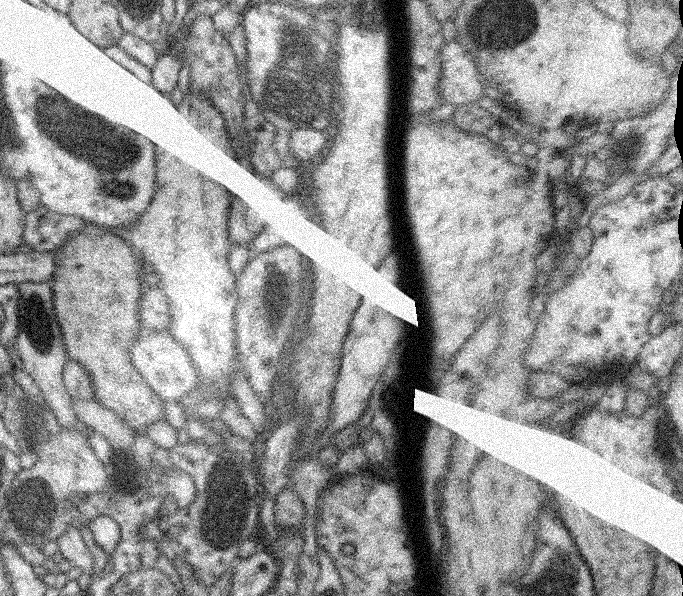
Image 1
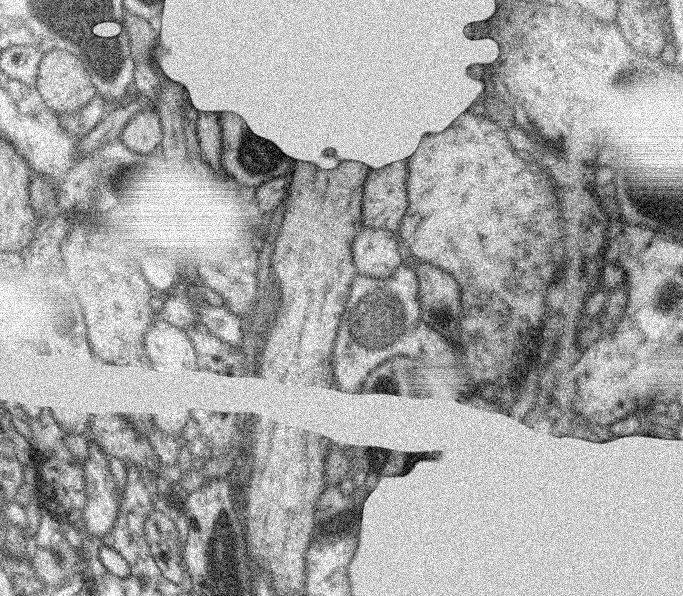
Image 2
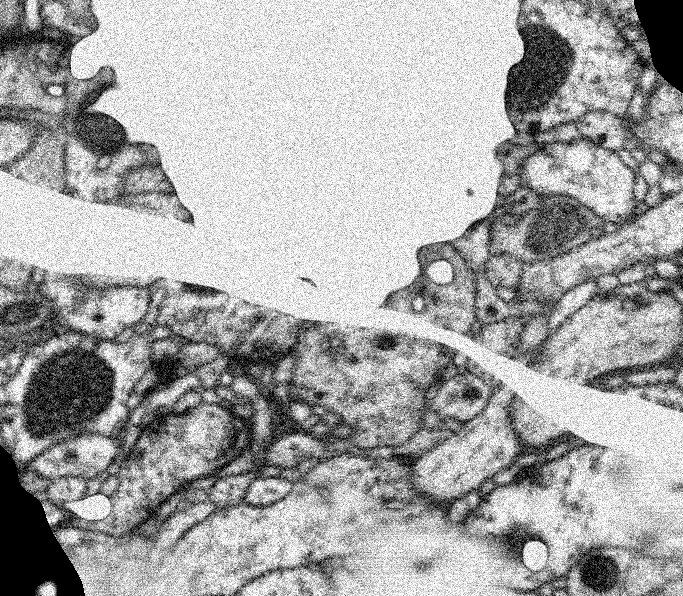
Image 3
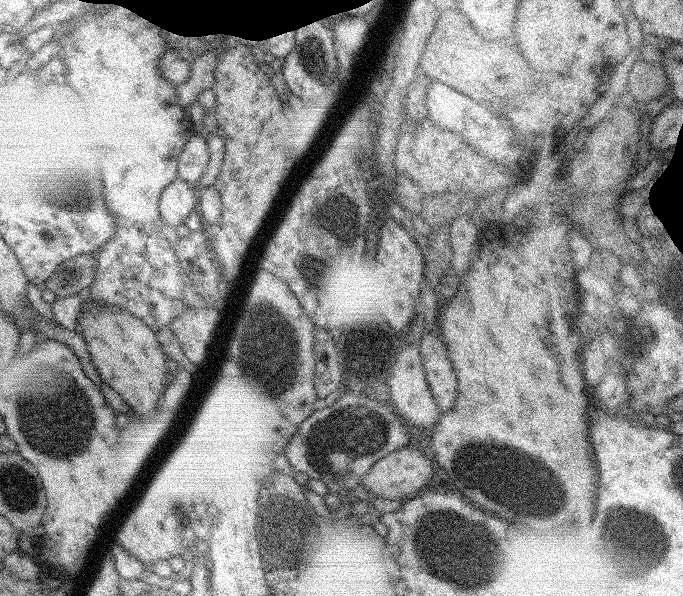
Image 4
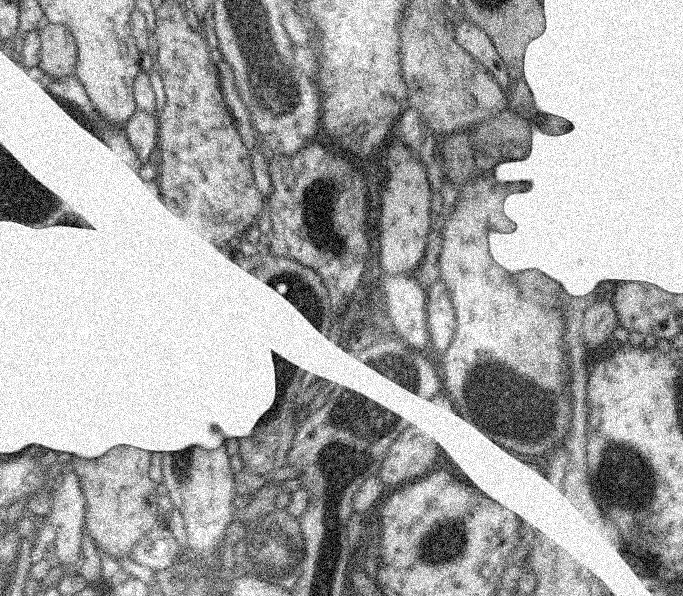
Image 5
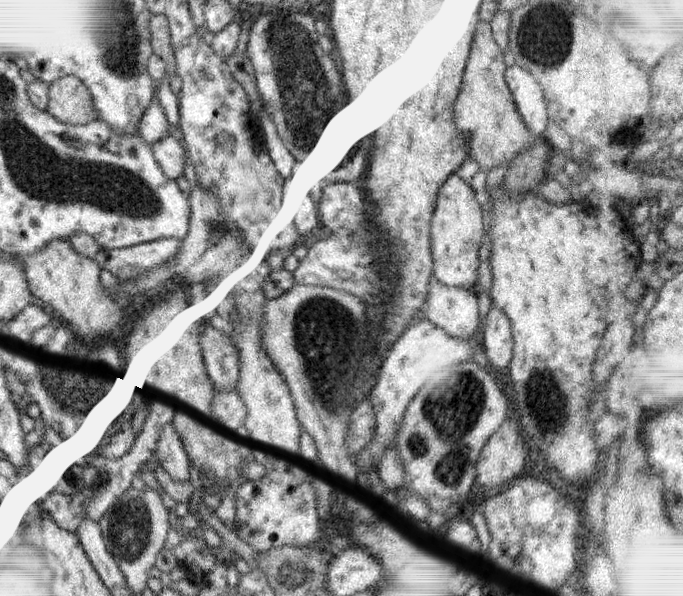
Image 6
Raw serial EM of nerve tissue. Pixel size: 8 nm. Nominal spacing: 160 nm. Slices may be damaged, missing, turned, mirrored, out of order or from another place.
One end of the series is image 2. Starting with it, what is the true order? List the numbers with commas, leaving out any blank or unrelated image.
2, 1, 6, 5, 4, 3

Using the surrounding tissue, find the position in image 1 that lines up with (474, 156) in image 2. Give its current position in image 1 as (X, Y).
(453, 139)

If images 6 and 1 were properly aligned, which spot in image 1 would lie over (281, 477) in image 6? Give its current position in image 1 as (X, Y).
(204, 484)

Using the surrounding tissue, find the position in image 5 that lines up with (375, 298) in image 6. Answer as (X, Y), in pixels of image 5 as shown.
(325, 265)

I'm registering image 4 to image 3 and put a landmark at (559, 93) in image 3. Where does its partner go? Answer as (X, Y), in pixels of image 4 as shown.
(424, 576)

